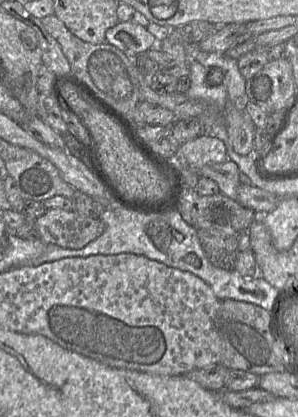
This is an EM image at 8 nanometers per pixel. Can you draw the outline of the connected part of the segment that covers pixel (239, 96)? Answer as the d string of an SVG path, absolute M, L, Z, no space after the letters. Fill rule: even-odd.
M184 44L183 46L188 53L190 64L191 60L196 60L209 69L208 72L213 70L210 69L211 67L223 70L223 83L229 100L238 110L245 110L249 99L246 95L245 79L239 71L237 60L226 56L225 53L204 52L198 44Z

